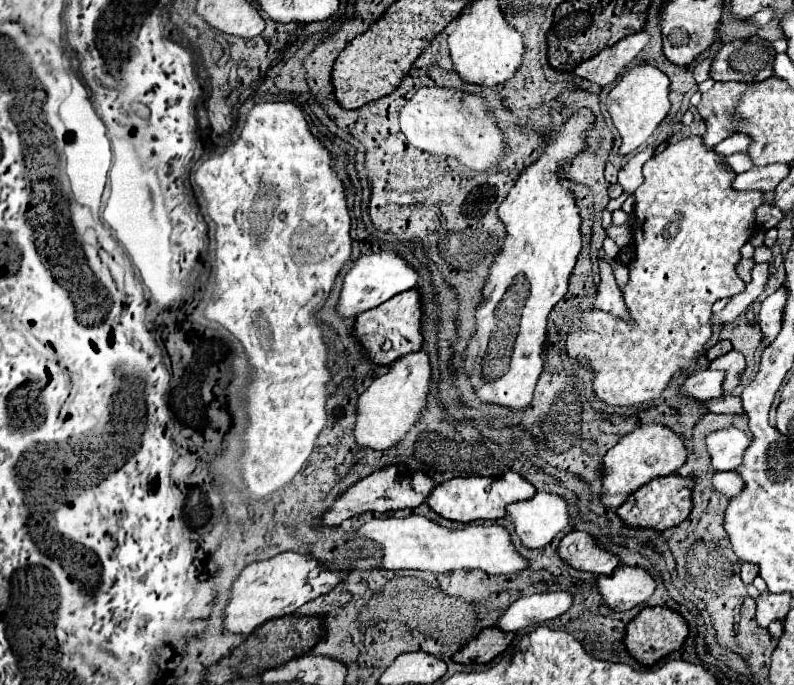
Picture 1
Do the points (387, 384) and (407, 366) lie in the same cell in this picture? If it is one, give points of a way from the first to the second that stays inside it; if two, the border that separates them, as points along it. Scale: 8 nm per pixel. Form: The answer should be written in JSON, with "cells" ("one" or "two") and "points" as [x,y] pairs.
{"cells":"one","points":[[397,373]]}

